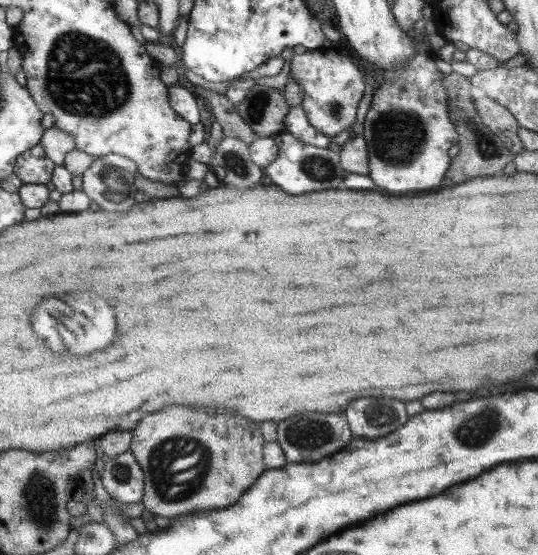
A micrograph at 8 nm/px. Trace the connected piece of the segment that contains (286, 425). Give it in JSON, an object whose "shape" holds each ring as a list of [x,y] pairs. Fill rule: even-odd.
{"shape":[[[319,413],[319,425],[303,421],[299,417],[291,417],[277,424],[277,442],[284,451],[286,463],[300,464],[319,462],[344,448],[351,441],[352,429],[347,425],[345,415],[339,413]]]}

